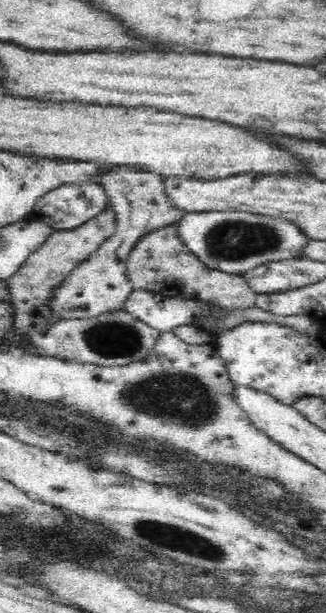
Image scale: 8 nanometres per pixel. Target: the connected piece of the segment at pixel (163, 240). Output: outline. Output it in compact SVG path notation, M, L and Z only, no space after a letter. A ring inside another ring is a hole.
M176 224L156 229L141 237L127 263L127 276L134 289L164 293L168 297L204 302L226 310L244 309L255 305L256 296L244 276L212 269L192 255L178 238Z

